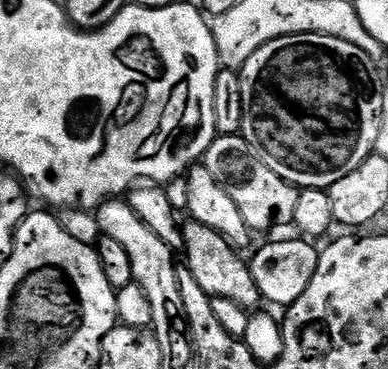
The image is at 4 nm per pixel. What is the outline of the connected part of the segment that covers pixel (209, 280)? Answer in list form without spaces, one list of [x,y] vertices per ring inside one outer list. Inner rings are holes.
[[[189,219],[184,222],[185,248],[183,256],[186,257],[187,267],[193,272],[195,283],[203,287],[203,291],[211,299],[222,297],[239,303],[246,311],[253,311],[262,304],[261,292],[257,290],[257,284],[253,273],[249,270],[249,261],[241,258],[238,250],[219,231],[211,231],[211,227],[203,227],[203,223]]]

